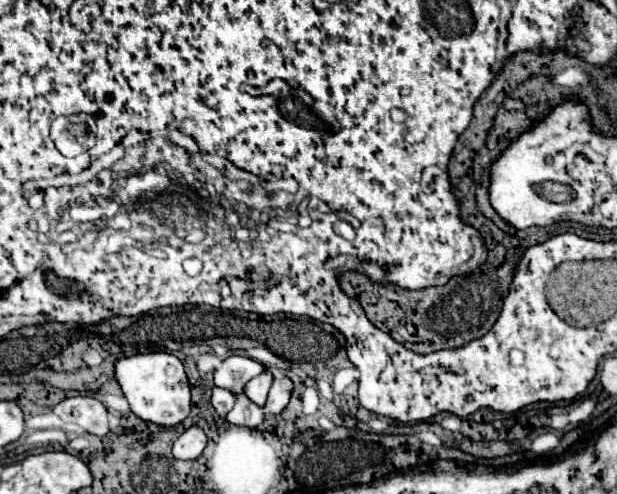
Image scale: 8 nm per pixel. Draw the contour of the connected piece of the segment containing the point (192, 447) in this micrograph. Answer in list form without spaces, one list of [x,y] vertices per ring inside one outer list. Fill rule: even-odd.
[[[190,426],[176,442],[174,442],[174,458],[178,460],[194,460],[202,454],[206,446],[206,434],[200,426]]]

